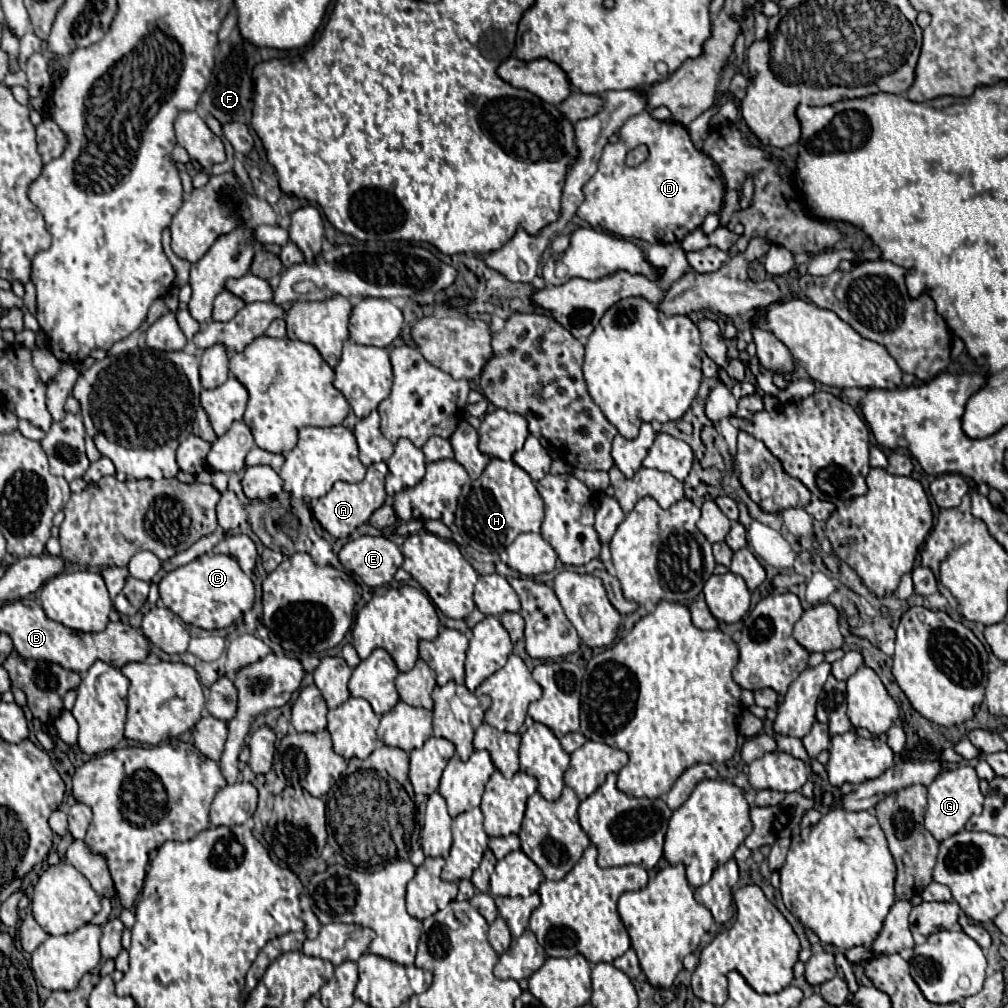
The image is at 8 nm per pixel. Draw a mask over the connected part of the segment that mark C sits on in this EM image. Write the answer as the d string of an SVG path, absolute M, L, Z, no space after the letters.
M201 555L195 561L169 571L159 581L159 593L167 609L179 615L185 623L207 631L229 627L251 609L255 601L253 581L229 555Z

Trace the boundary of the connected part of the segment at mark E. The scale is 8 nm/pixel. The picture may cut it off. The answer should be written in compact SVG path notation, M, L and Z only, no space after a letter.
M371 535L347 541L339 551L339 559L347 571L359 575L369 587L391 583L395 571L403 565L403 555L393 541Z

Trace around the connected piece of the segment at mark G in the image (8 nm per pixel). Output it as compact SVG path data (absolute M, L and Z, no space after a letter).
M959 765L957 769L945 771L939 777L933 779L933 783L927 787L929 795L929 807L925 813L925 829L937 839L943 841L955 833L959 833L971 815L979 815L983 811L983 793L979 791L979 779L973 767Z

